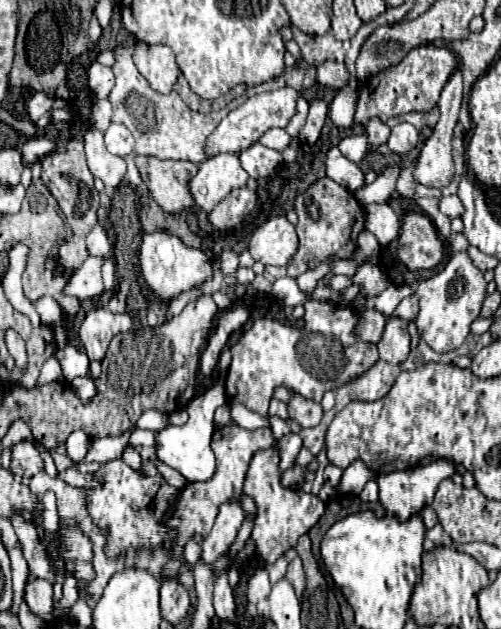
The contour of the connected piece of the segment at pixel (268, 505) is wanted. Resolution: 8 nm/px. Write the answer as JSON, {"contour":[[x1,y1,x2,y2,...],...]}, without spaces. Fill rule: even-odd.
{"contour":[[275,447,260,450,250,462,250,470,248,470,246,484,244,484,244,494,254,498,258,506,258,516,252,526,250,540,254,542,256,552,266,560,266,564,274,564,280,556,286,554,286,550,294,548,298,538,306,534,326,510,324,502,316,494,308,494,300,488,296,490,284,488,280,484,279,461,278,450]]}

